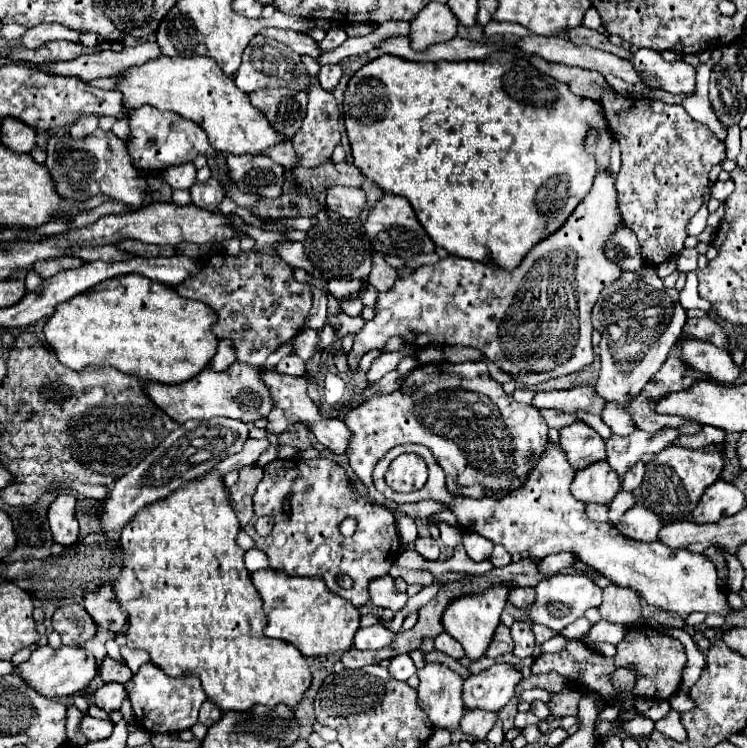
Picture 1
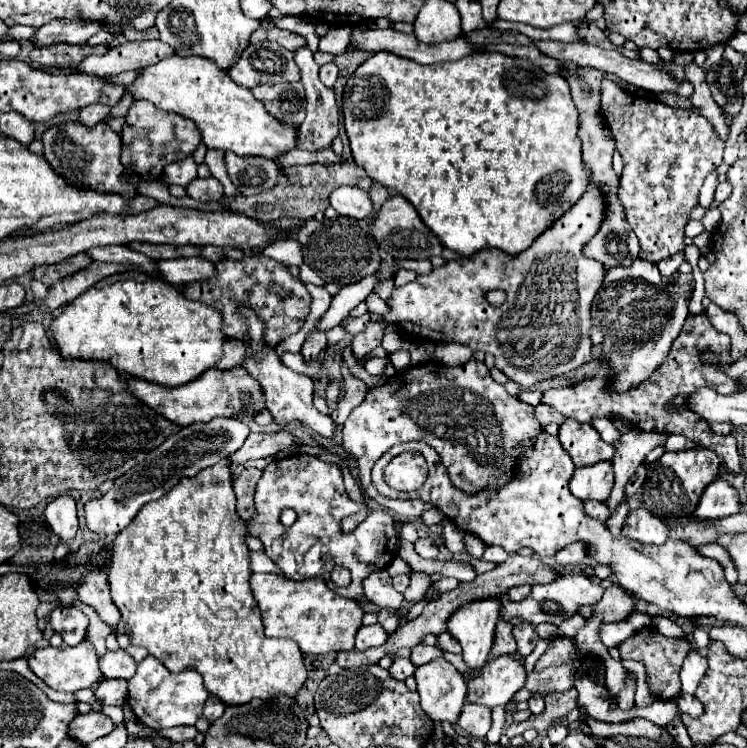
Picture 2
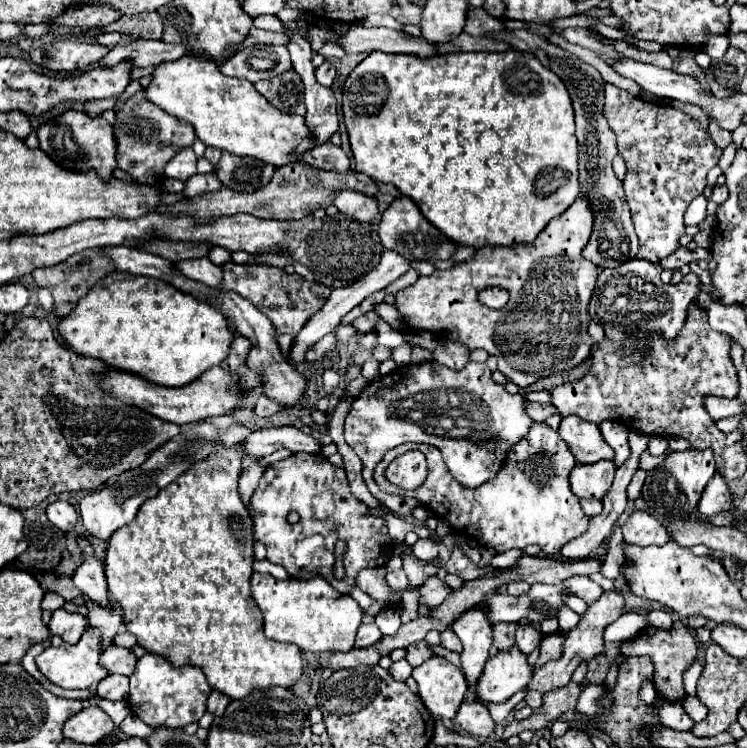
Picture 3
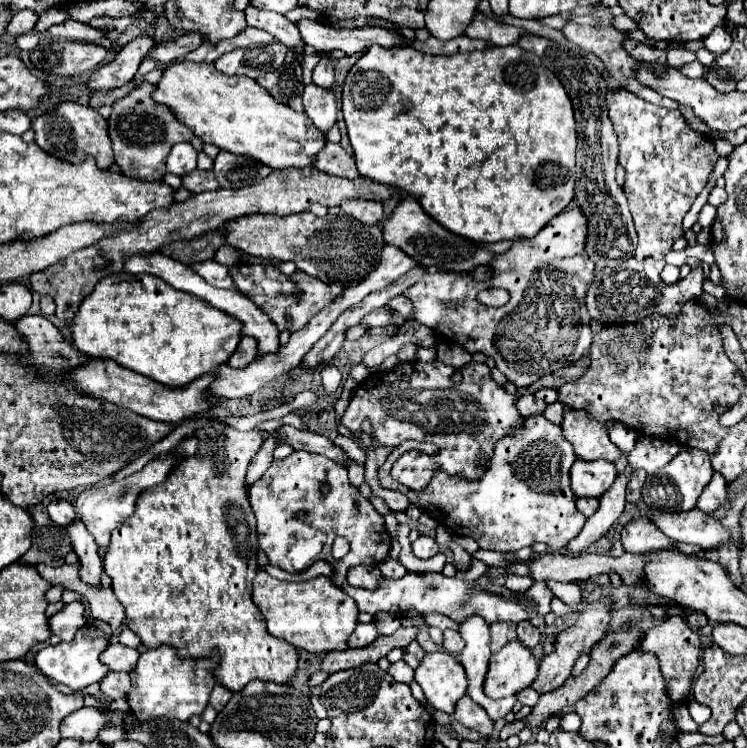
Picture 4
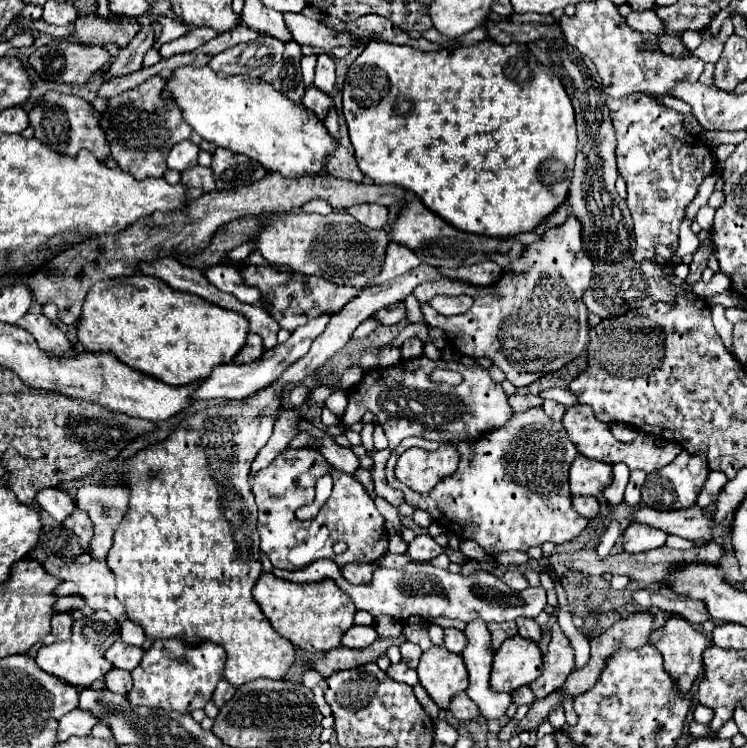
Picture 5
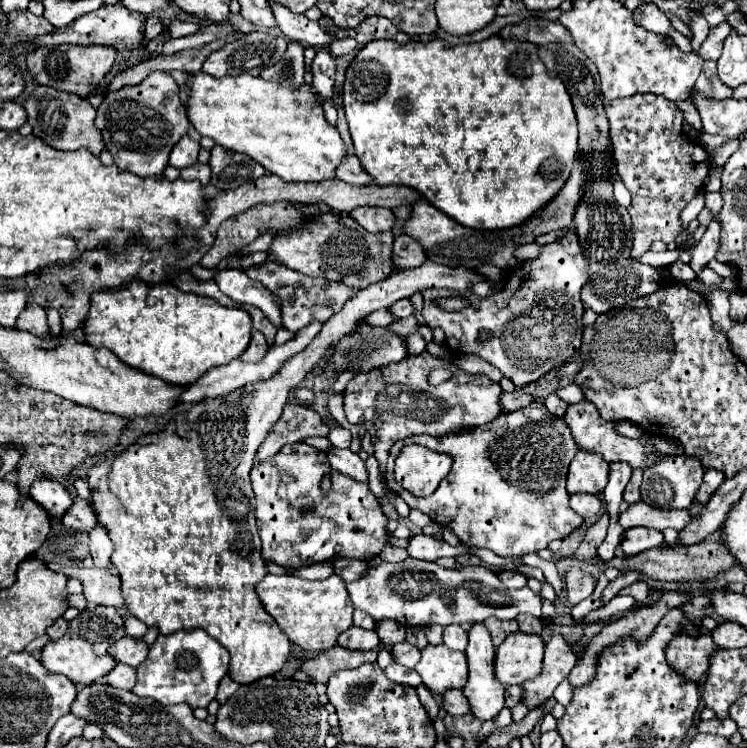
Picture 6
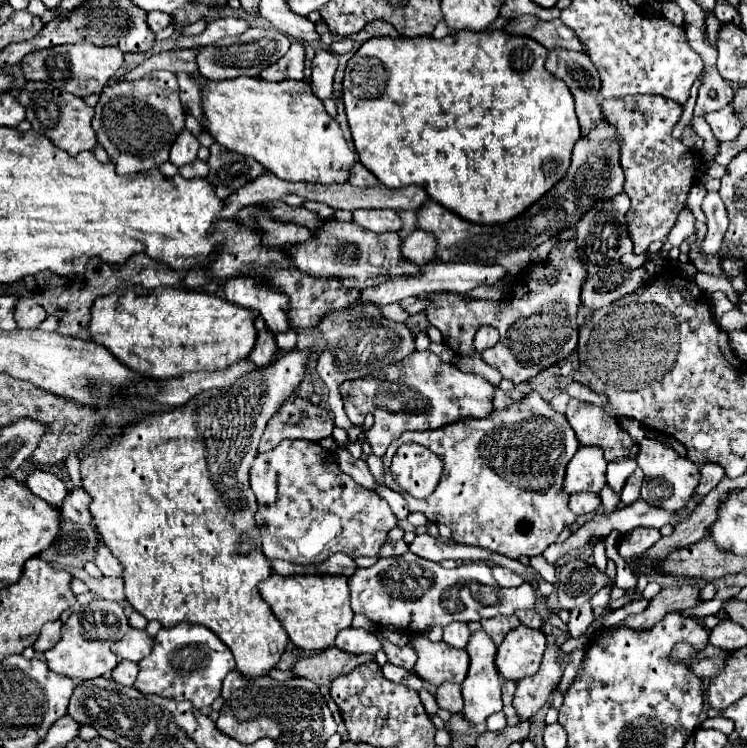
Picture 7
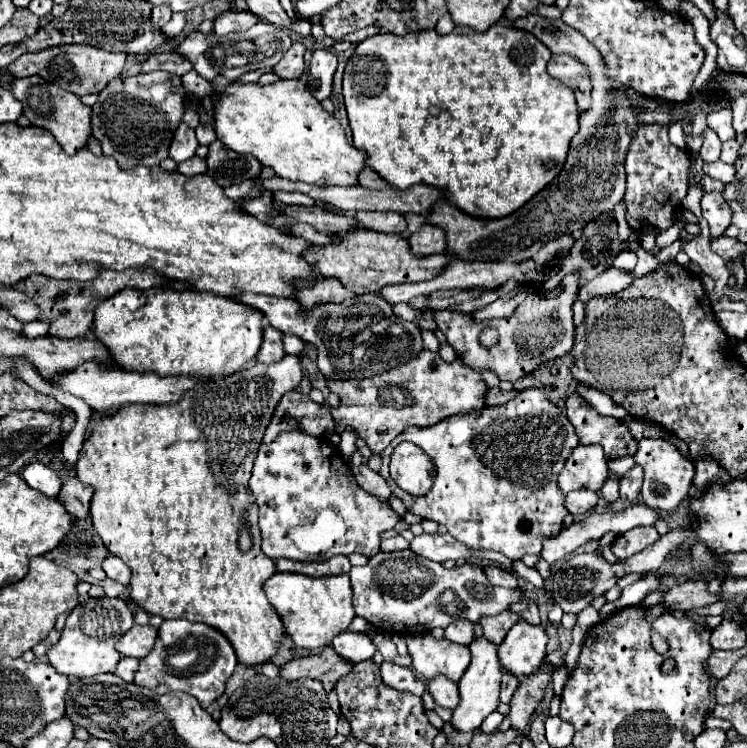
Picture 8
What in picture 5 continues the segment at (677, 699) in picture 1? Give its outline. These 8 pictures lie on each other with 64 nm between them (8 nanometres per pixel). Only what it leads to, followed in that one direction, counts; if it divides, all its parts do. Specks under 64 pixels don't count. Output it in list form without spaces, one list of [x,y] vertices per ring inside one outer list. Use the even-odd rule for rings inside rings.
[[[696,704],[696,706],[692,708],[692,716],[694,716],[696,722],[700,722],[700,724],[708,724],[708,722],[712,720],[712,710],[706,708],[706,706],[702,706],[702,704]]]

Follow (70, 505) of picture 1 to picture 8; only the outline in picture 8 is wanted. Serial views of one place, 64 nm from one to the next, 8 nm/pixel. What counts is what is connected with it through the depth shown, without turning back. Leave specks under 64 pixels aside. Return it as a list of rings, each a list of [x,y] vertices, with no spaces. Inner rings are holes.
[[[34,462],[34,464],[26,466],[24,472],[22,472],[22,478],[26,480],[26,484],[30,488],[42,492],[44,496],[58,498],[58,494],[60,494],[60,488],[62,488],[60,476],[54,470],[50,470],[48,466],[40,464],[40,462]]]

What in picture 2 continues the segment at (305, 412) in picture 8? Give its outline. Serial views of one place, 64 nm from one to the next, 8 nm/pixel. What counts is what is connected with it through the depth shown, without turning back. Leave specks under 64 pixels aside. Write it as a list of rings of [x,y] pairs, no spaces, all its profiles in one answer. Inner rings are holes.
[[[244,468],[242,474],[234,480],[234,494],[236,494],[236,510],[242,520],[250,520],[254,514],[254,492],[256,482],[260,480],[262,470],[258,468]]]

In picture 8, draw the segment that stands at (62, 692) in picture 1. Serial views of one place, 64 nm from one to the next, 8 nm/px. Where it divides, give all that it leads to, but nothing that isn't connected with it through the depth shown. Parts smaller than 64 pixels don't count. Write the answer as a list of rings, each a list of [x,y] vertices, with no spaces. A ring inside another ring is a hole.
[[[88,598],[78,604],[66,620],[62,636],[58,644],[48,650],[48,660],[56,668],[58,674],[76,676],[76,678],[92,678],[96,674],[112,674],[120,660],[120,652],[116,652],[114,644],[130,630],[134,624],[132,612],[126,602],[120,598]]]

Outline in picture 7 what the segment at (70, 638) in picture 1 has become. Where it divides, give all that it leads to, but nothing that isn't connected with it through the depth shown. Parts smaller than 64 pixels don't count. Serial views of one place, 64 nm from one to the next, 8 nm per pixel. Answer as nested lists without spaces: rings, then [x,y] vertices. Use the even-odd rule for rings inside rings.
[[[56,620],[56,622],[50,622],[50,624],[46,624],[44,628],[42,628],[42,634],[40,634],[40,638],[36,640],[36,650],[38,652],[46,652],[48,648],[52,648],[58,640],[60,640],[60,636],[62,636],[62,620]]]

